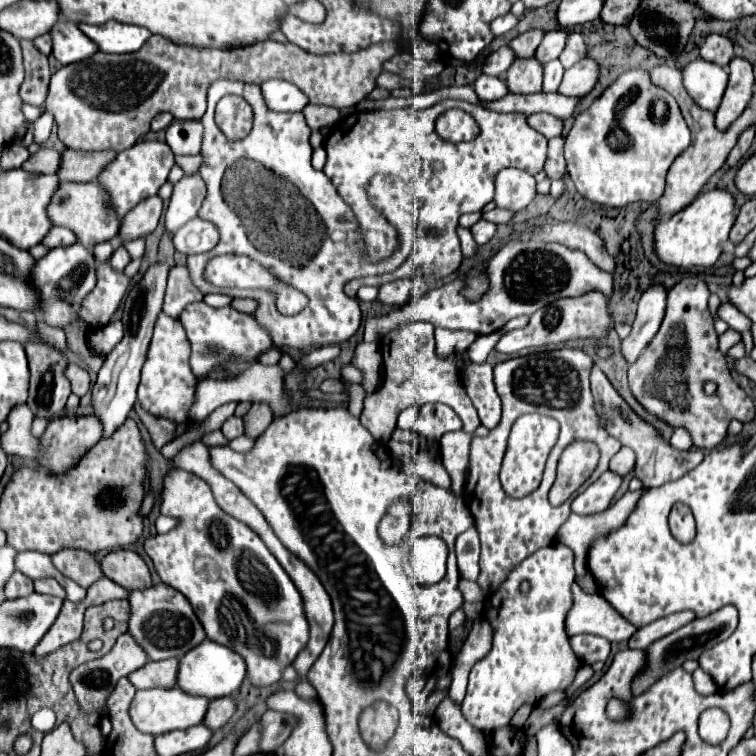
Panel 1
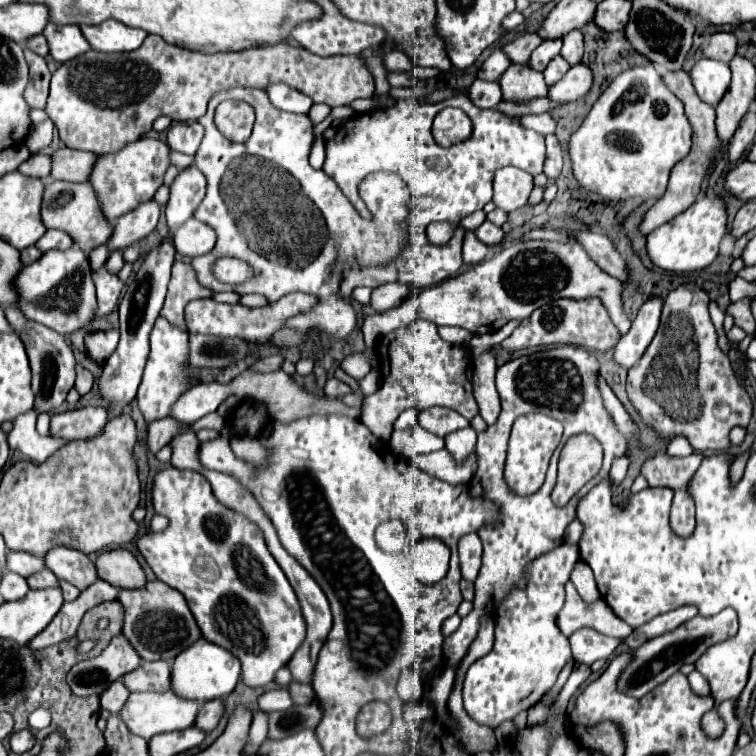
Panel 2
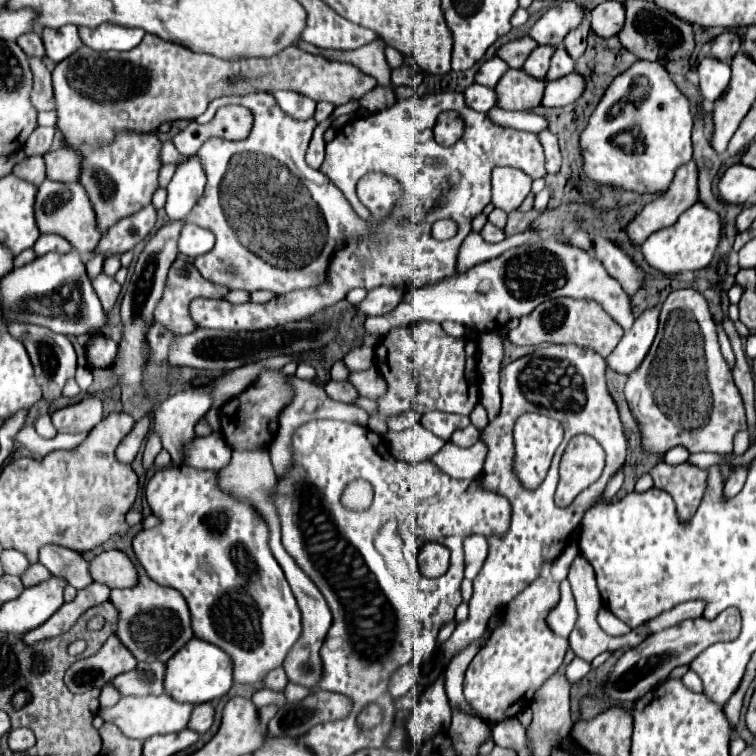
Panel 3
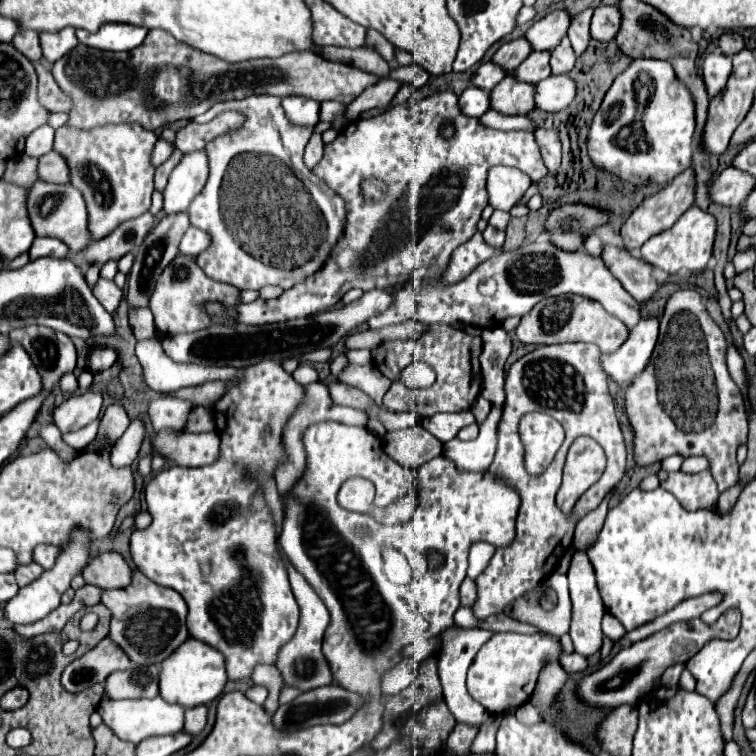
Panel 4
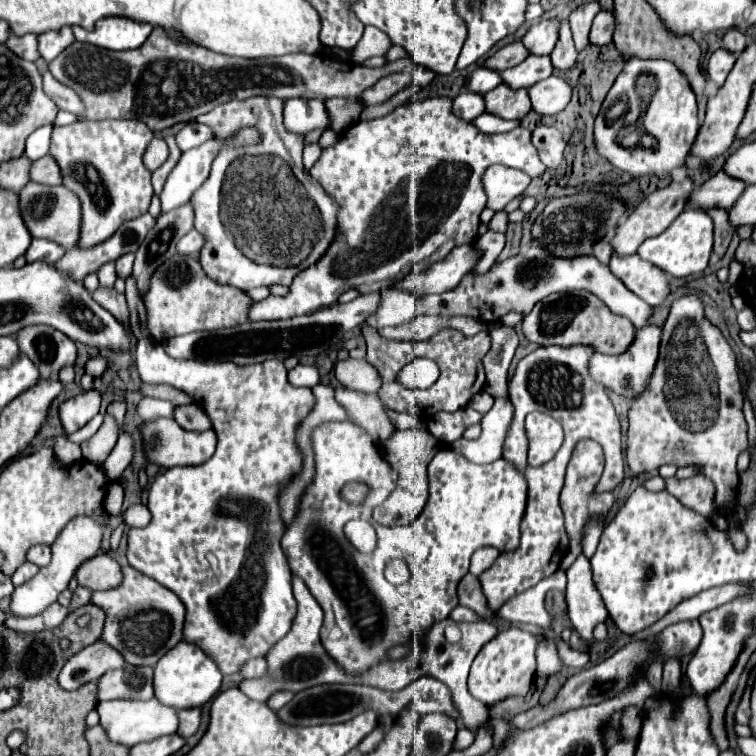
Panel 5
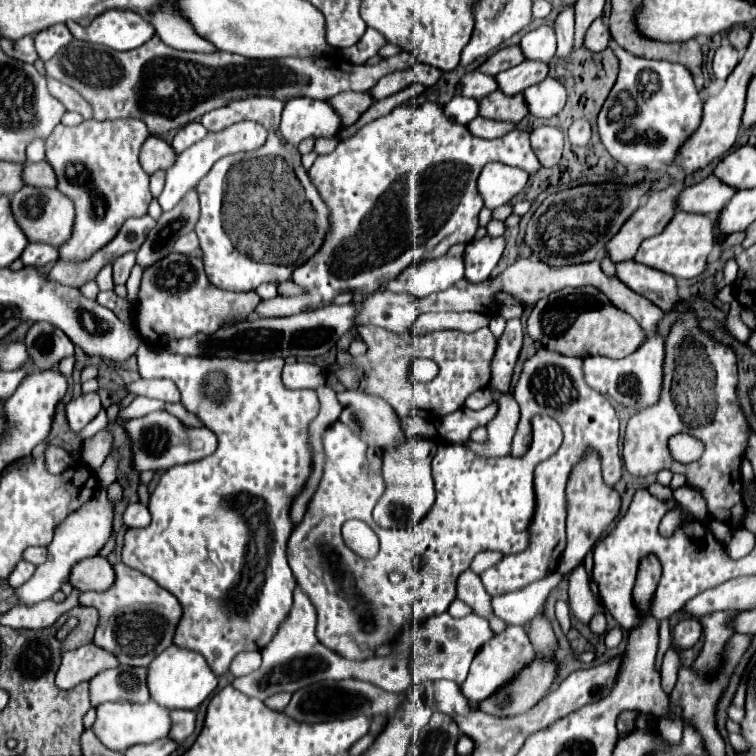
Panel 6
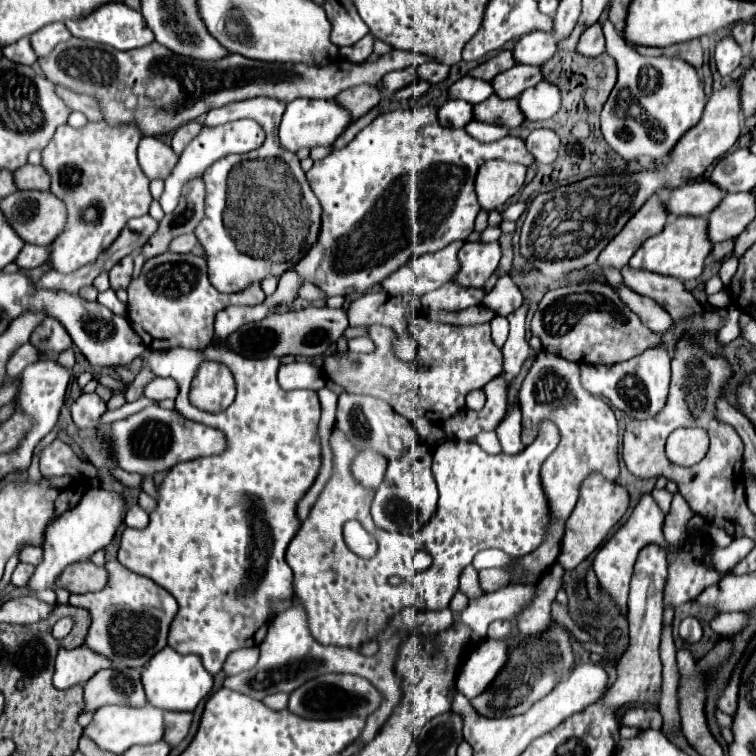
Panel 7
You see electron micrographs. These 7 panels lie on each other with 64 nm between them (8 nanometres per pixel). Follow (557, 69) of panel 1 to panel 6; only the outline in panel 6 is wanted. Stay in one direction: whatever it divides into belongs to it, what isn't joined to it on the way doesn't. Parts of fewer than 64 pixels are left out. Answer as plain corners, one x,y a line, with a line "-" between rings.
574,4
566,6
554,20
554,30
558,36
558,52
556,56
566,58
572,52
572,40
574,40

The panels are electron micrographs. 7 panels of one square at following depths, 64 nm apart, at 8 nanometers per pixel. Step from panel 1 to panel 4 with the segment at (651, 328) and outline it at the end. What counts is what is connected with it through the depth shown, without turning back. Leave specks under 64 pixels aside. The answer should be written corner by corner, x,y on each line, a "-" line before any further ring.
656,318
642,320
636,328
630,330
628,340
614,354
600,356
602,370
620,388
630,386
632,380
646,370
656,340
658,340
658,320

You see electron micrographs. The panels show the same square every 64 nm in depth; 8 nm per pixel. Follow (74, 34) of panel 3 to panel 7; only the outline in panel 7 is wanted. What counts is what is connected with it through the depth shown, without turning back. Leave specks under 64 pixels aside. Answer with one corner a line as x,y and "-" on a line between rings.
56,22
56,24
48,24
46,28
34,32
30,36
30,44
32,44
36,56
48,56
48,52
52,52
52,48
58,42
66,42
70,38
72,38
72,34
64,26
64,22

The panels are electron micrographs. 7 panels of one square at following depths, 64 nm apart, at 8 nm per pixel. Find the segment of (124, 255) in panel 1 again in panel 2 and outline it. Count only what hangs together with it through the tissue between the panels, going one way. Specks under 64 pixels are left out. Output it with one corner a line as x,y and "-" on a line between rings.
114,250
110,252
110,258
106,260
106,270
112,272
112,274
118,274
118,270
124,266
124,260
122,260
122,250

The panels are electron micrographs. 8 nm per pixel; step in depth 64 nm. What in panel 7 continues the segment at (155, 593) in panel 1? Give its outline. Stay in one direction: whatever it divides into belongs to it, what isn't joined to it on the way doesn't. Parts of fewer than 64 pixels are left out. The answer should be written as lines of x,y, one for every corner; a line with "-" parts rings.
108,560
104,568
108,572
106,586
100,592
70,594
68,604
90,612
92,624
84,638
84,644
90,650
100,652
112,662
114,668
142,668
156,652
166,646
170,622
178,612
178,604
174,596
168,594
162,586
150,578
130,572
118,560

